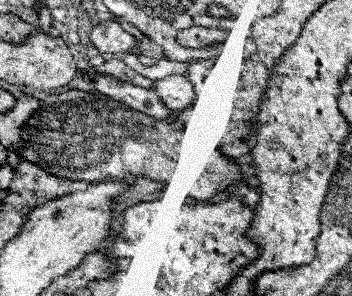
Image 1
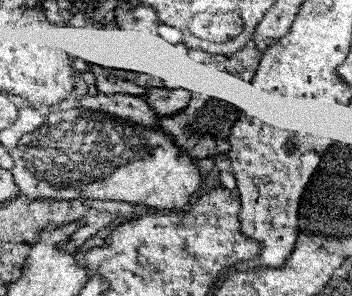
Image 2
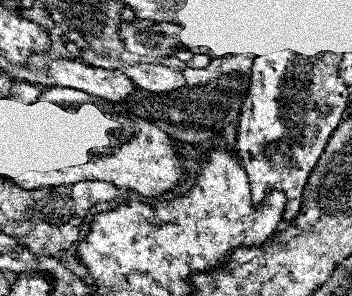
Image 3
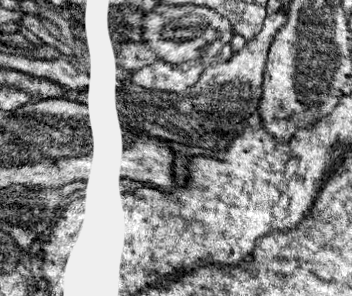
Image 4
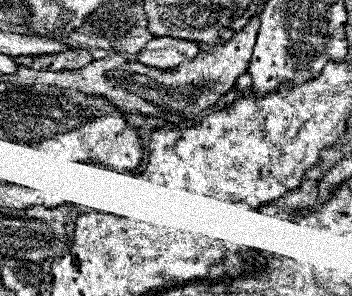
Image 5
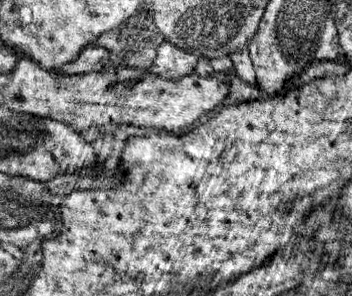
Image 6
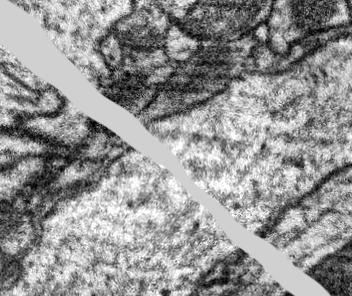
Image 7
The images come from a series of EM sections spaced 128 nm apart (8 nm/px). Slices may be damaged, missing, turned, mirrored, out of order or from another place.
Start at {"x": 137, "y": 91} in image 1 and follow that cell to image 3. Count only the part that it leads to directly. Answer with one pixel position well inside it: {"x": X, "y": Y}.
{"x": 110, "y": 86}

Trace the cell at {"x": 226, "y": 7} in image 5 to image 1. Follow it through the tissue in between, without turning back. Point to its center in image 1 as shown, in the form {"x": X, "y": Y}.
{"x": 109, "y": 37}

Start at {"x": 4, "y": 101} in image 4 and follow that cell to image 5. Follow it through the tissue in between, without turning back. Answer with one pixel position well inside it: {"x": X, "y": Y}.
{"x": 2, "y": 65}

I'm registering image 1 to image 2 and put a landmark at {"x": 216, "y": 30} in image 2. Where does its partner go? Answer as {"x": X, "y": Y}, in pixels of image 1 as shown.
{"x": 205, "y": 40}

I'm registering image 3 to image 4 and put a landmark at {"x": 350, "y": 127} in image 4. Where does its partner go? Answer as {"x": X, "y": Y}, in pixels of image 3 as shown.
{"x": 330, "y": 129}

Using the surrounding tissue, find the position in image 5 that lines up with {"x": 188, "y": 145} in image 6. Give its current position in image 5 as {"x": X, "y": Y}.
{"x": 187, "y": 128}

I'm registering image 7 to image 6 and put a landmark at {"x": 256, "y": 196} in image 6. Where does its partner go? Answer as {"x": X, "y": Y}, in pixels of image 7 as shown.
{"x": 259, "y": 188}

